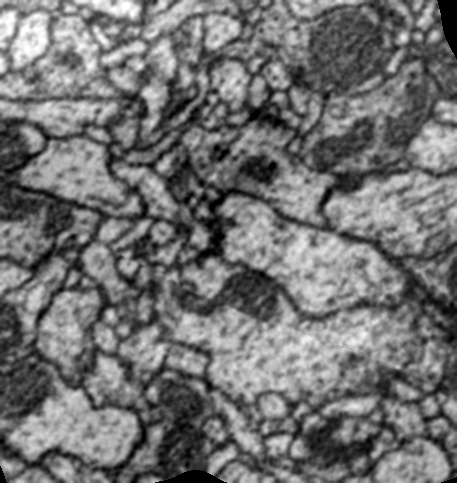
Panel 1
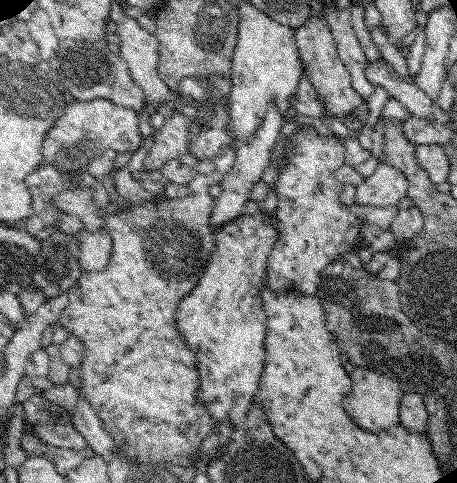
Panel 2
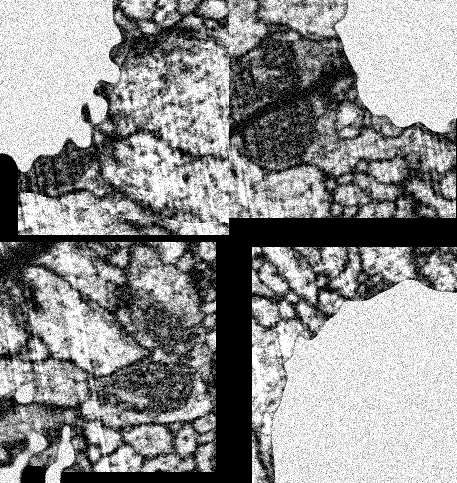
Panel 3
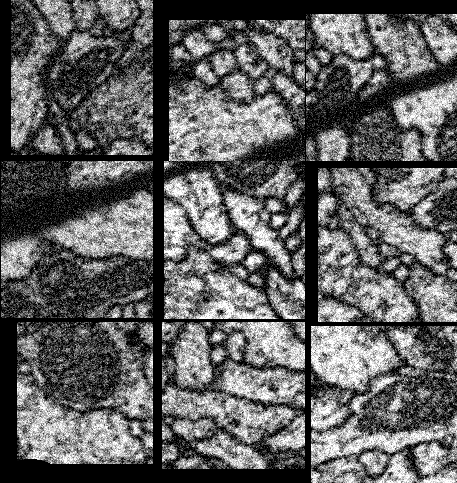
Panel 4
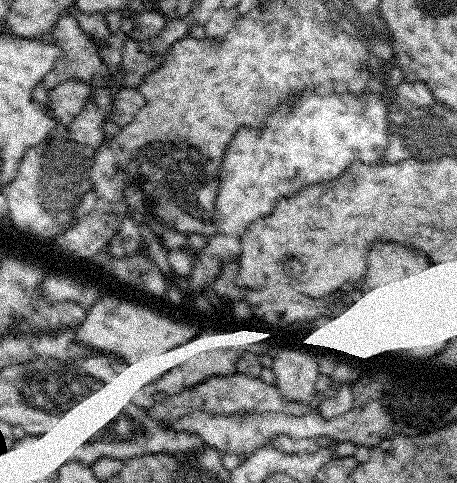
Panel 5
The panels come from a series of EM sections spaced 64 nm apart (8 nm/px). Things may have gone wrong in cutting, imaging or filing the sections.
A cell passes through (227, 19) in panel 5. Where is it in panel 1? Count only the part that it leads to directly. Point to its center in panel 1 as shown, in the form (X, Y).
(273, 407)

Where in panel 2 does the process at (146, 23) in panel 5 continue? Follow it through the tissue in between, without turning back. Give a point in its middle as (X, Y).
(31, 299)

